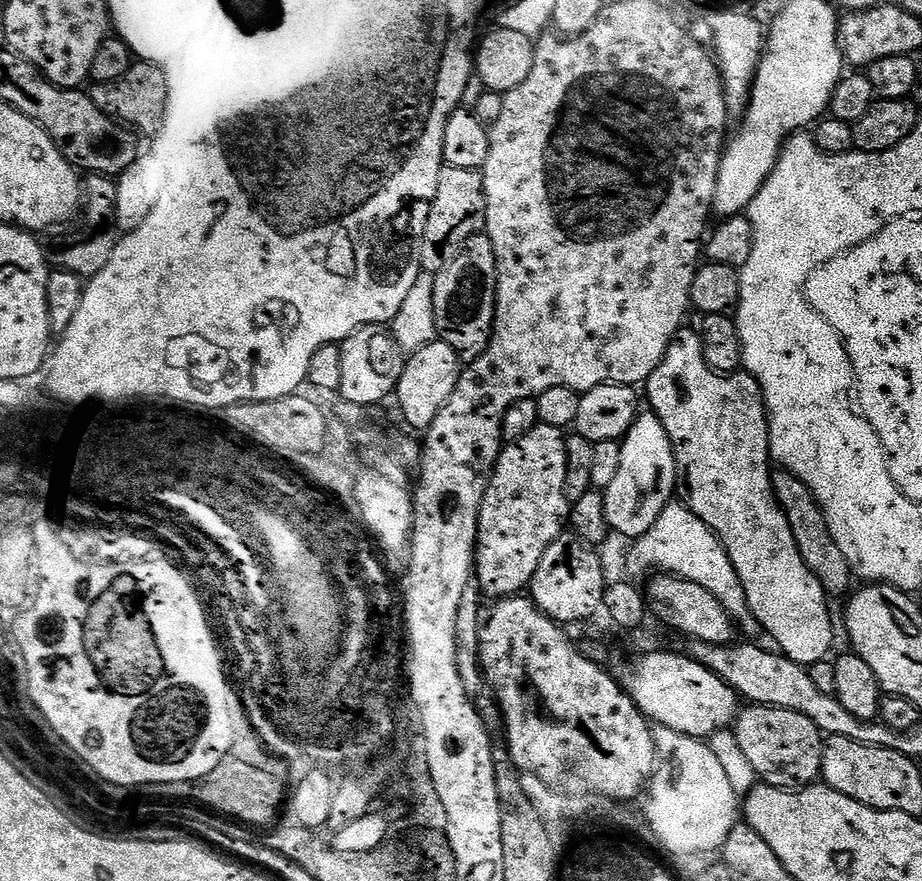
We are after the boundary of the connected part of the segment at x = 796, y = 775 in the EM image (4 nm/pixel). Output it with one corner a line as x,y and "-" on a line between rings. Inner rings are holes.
752,704
745,712
743,709
739,713
735,728
734,740
742,740
744,749
747,749
743,759
771,787
792,790
797,786
815,785
821,779
826,736
806,714
770,708
766,704

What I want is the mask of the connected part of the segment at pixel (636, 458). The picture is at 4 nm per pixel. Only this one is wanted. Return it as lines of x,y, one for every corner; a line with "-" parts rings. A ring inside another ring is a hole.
655,411
642,413
625,433
620,444
617,477
603,491
603,513
611,531
634,538
651,533
666,505
675,497
678,464
673,447
674,442

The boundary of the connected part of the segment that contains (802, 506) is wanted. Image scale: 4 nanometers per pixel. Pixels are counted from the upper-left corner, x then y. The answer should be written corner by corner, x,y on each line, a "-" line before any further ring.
783,470
773,471
772,486
776,490
776,499
787,511
788,521
794,530
794,536
805,562
822,582
825,592
834,596
842,595
852,584
854,568
844,550
836,543
823,509
816,503
811,488
806,487
794,472

